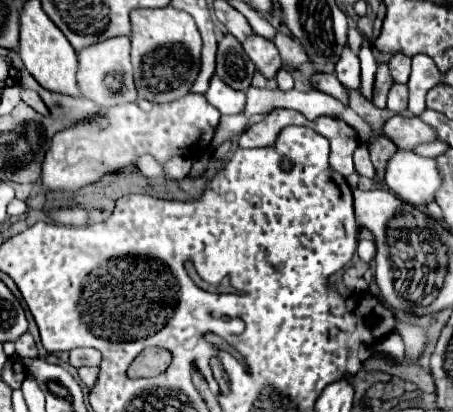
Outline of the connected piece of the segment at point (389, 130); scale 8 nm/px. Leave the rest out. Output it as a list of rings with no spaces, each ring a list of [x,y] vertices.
[[[395,114],[393,118],[389,118],[381,130],[381,134],[373,132],[373,136],[365,142],[361,142],[361,146],[367,146],[367,144],[373,144],[373,140],[377,138],[389,138],[393,140],[393,144],[399,148],[399,150],[413,150],[415,146],[419,144],[425,144],[425,142],[435,142],[437,140],[437,132],[433,126],[425,124],[423,120],[419,120],[417,116],[399,116]]]

